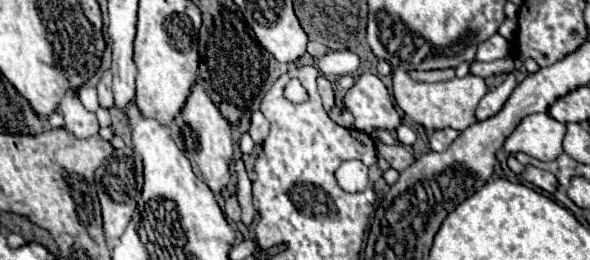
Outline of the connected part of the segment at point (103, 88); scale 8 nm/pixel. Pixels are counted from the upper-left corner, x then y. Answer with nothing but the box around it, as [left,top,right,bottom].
[97,72,113,110]

